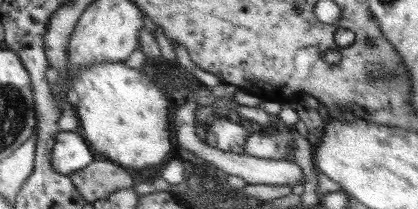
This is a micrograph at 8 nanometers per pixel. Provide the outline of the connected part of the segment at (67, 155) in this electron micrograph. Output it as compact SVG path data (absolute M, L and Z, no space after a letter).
M79 130L59 131L56 133L51 156L51 165L56 172L70 176L72 172L80 171L82 168L88 167L92 163L94 154L90 152L90 148L88 148L88 144L84 142L84 139Z

